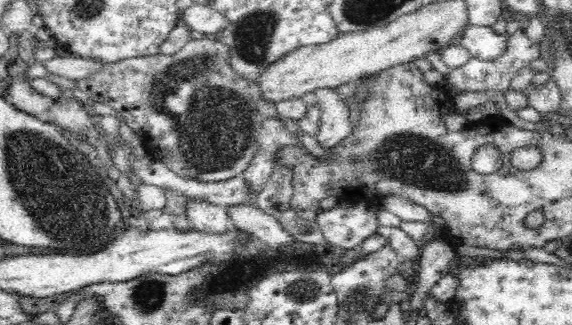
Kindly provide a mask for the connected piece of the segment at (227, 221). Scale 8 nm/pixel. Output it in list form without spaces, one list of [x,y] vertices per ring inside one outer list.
[[[189,199],[185,215],[195,230],[209,233],[223,233],[233,230],[232,219],[223,206]]]

